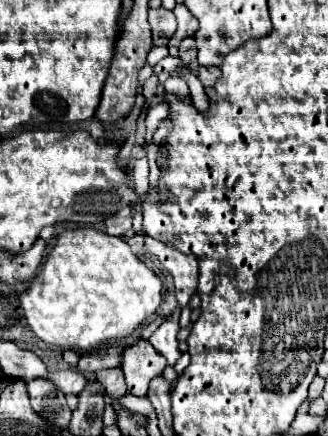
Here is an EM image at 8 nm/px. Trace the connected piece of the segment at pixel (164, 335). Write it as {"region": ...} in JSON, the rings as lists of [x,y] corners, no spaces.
{"region":[[[177,306],[169,318],[165,318],[165,322],[151,334],[149,342],[153,344],[153,348],[163,354],[167,358],[169,364],[175,364],[181,358],[181,352],[177,348],[177,332],[179,332],[179,314],[181,308]]]}

